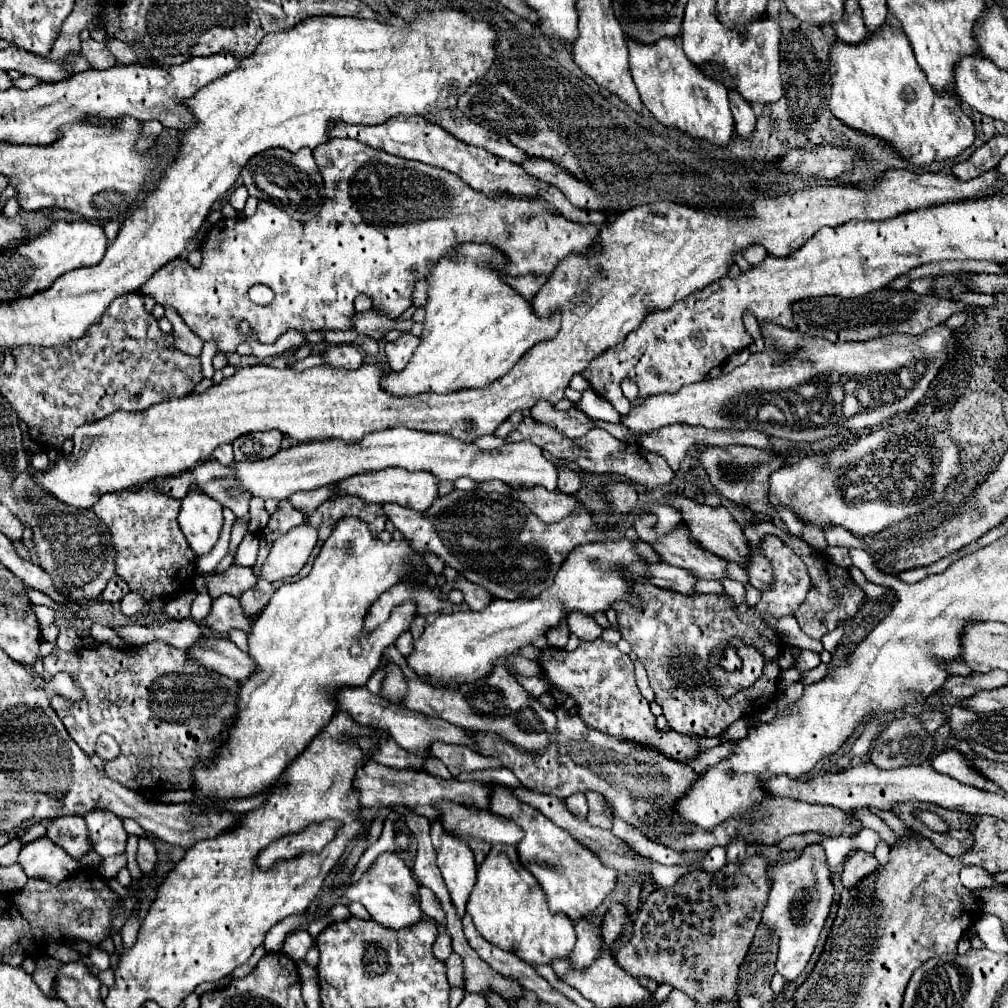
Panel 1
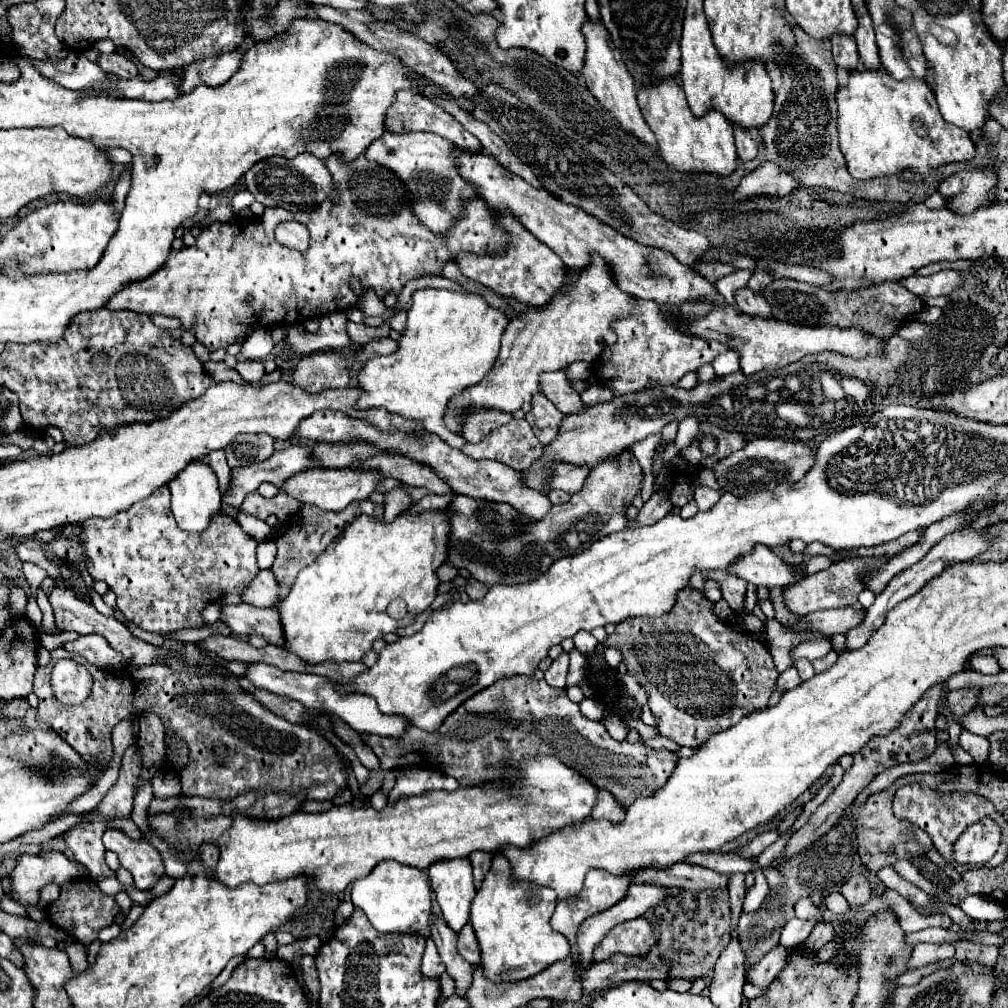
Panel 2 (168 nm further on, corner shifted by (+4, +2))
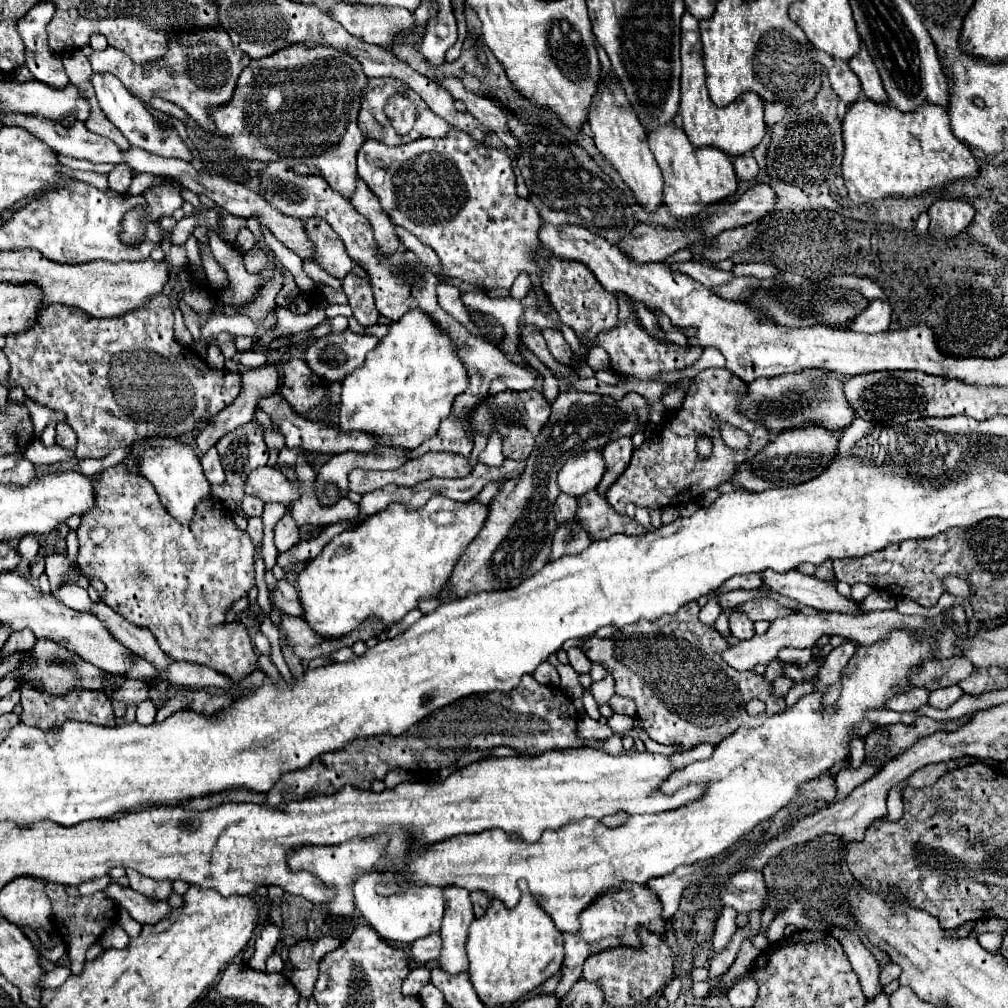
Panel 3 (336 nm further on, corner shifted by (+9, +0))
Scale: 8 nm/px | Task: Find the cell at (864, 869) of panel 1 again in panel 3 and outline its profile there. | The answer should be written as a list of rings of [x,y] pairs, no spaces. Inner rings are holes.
[[[835,928],[831,932],[833,936],[837,936],[837,940],[841,940],[853,970],[857,972],[859,980],[861,980],[861,988],[865,998],[873,1000],[883,992],[883,986],[879,982],[879,964],[877,960],[871,956],[871,952],[863,946],[863,942],[859,940],[859,936],[847,928]]]

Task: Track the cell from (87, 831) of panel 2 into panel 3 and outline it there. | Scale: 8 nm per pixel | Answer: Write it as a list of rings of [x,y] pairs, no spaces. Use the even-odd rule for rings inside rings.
[[[115,882],[109,884],[105,894],[113,902],[123,906],[131,914],[131,918],[135,918],[139,924],[157,924],[159,920],[167,918],[173,912],[173,908],[167,902],[149,900],[147,896],[141,896],[139,892],[133,892],[131,888],[121,888]]]

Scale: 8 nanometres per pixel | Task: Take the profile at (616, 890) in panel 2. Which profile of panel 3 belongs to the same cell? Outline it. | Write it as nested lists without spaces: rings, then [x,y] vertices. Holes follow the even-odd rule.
[[[625,884],[621,892],[609,892],[609,896],[601,896],[595,900],[593,906],[589,906],[585,912],[581,912],[581,932],[579,936],[563,936],[565,938],[565,964],[563,964],[563,978],[557,986],[557,998],[563,998],[569,988],[581,978],[583,964],[589,956],[599,954],[609,948],[627,946],[627,948],[641,948],[641,940],[637,936],[639,928],[649,930],[651,934],[665,938],[665,918],[661,916],[661,902],[659,898],[647,888],[639,884]]]

